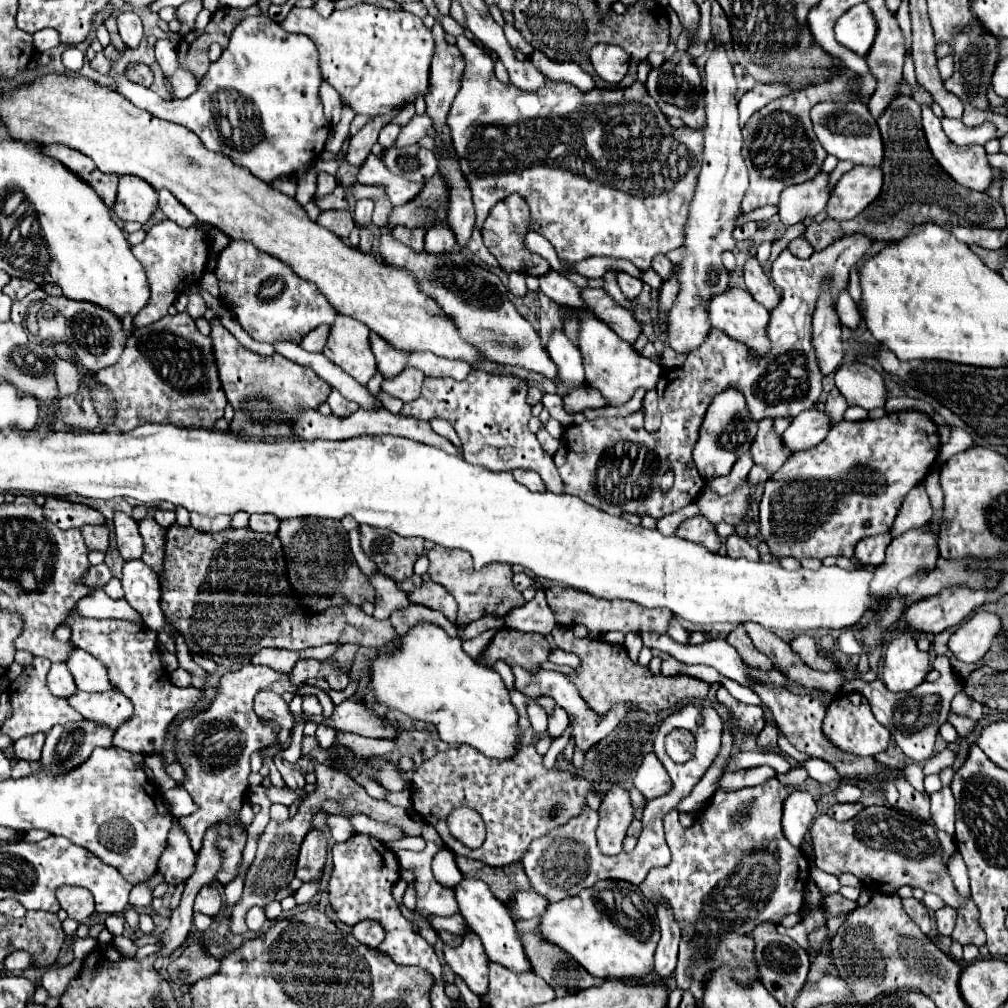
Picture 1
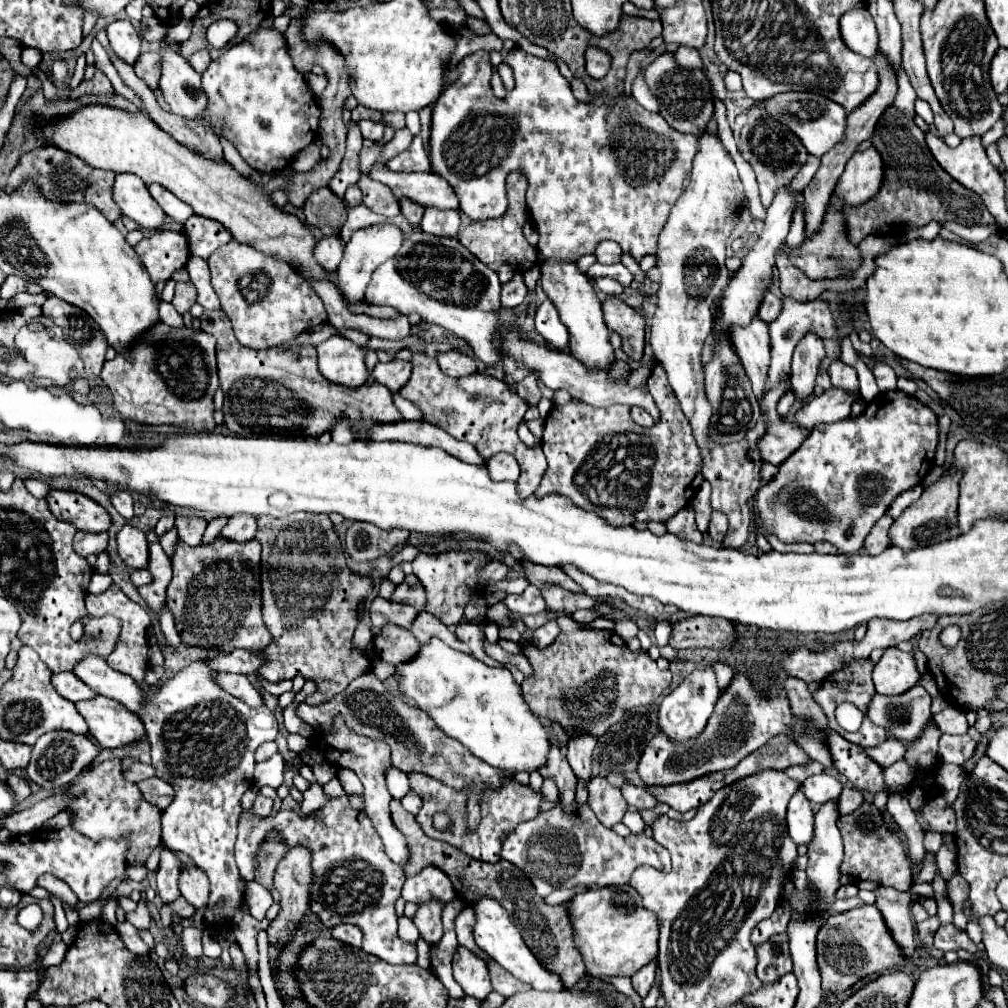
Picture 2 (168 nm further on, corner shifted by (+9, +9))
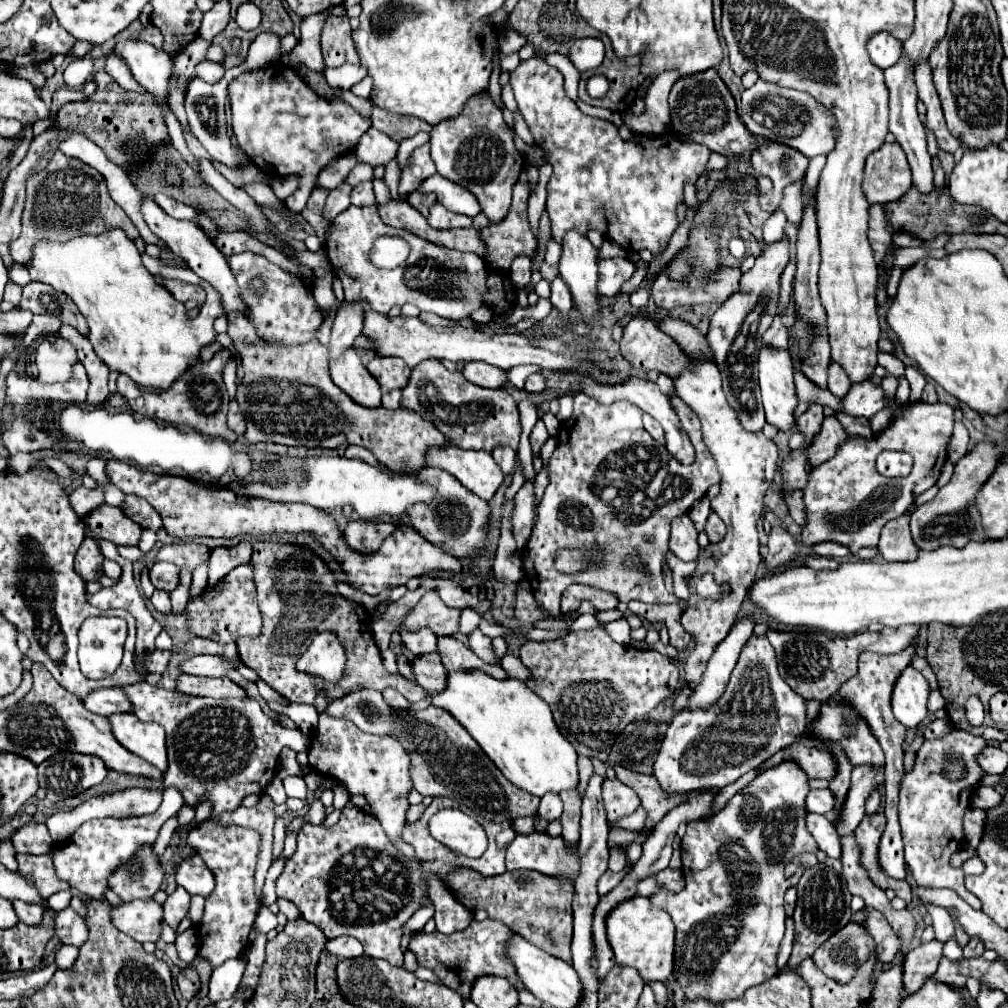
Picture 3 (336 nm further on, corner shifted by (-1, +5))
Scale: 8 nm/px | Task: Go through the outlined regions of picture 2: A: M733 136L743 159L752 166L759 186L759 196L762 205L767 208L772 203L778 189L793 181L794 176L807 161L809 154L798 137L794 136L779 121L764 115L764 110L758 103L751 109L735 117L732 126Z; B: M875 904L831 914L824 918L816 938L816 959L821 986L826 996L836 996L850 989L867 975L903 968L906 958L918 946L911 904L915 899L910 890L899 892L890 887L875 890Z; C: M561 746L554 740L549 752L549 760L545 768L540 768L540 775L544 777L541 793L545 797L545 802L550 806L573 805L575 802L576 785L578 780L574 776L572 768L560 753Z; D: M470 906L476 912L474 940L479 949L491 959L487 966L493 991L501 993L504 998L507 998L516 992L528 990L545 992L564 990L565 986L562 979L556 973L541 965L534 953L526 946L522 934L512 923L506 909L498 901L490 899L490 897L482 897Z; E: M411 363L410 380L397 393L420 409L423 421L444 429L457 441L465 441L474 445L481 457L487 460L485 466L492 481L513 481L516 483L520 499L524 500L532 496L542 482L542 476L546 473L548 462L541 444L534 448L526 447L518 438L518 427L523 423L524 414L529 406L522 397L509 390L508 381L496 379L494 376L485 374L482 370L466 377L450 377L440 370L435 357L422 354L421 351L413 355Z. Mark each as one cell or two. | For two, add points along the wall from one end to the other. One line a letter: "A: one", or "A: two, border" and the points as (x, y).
A: one
B: two, border (875, 903), (875, 907), (885, 923), (892, 941), (906, 957)
C: two, border (545, 780), (550, 779), (557, 787), (559, 803)
D: two, border (491, 960), (493, 959), (514, 976), (527, 983), (531, 989)
E: two, border (486, 459), (498, 451), (505, 451), (511, 454), (517, 462), (520, 472), (515, 481)

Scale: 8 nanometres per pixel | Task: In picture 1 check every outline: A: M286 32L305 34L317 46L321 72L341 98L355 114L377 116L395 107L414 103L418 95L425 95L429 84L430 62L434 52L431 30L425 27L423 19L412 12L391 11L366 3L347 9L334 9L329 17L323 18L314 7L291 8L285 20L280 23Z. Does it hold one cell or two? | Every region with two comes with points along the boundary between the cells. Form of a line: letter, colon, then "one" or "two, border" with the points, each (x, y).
A: one

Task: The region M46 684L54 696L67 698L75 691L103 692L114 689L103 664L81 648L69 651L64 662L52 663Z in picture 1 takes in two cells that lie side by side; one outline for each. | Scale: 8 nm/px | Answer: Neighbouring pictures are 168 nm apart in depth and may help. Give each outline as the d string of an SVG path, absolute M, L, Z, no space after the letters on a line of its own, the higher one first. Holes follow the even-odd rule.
M74 647L64 659L77 689L84 692L103 692L114 689L103 664L81 648Z
M64 662L52 663L46 676L46 684L51 693L59 698L70 697L78 690Z

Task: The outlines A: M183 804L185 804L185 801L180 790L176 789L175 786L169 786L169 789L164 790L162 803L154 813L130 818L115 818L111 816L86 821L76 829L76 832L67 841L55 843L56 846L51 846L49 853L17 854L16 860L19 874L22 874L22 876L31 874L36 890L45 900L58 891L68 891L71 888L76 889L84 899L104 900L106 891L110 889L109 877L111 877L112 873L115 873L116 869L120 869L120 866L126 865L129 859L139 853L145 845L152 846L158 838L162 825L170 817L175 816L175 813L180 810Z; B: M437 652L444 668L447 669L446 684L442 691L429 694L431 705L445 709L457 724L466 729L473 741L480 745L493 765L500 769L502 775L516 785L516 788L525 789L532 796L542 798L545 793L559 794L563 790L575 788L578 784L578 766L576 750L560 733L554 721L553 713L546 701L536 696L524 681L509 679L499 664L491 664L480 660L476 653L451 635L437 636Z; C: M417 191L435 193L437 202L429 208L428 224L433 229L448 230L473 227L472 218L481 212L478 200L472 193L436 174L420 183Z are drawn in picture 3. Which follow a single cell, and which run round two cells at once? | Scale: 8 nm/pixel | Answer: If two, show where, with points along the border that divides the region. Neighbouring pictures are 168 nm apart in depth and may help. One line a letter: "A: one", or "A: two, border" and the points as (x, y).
A: two, border (50, 853), (55, 873), (71, 887)
B: two, border (447, 671), (476, 668), (491, 676), (500, 679), (506, 678)
C: two, border (437, 202), (453, 212), (467, 214), (472, 217)

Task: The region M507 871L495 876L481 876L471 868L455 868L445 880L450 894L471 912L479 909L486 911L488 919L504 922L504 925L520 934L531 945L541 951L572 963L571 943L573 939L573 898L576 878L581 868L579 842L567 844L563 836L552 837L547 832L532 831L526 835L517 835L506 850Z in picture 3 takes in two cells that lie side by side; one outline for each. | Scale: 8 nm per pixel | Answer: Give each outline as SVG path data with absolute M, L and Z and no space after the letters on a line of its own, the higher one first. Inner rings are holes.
M532 831L526 835L517 835L506 850L505 864L507 871L533 870L547 875L571 881L575 884L581 868L579 842L567 844L563 836L552 837L547 832Z
M455 868L445 880L450 894L471 912L486 911L488 919L504 922L504 925L520 934L541 951L572 963L573 898L571 881L547 877L533 870L512 870L495 876L481 876L471 868Z

